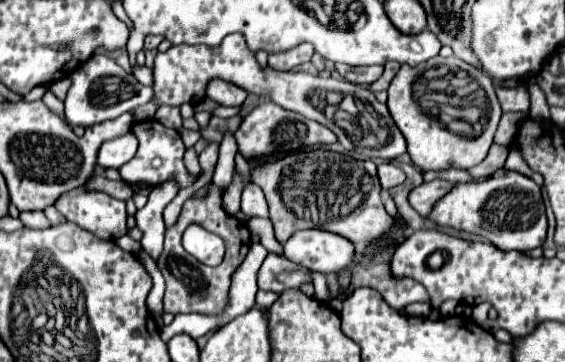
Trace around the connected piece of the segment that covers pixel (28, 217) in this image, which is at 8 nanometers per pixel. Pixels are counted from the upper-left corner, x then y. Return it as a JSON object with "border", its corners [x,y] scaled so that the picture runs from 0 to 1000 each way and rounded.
{"border":[[[44,583],[44,588],[34,588],[34,605],[37,605],[37,616],[44,627],[58,627],[58,633],[76,633],[76,627],[87,627],[90,622],[73,583]]]}

